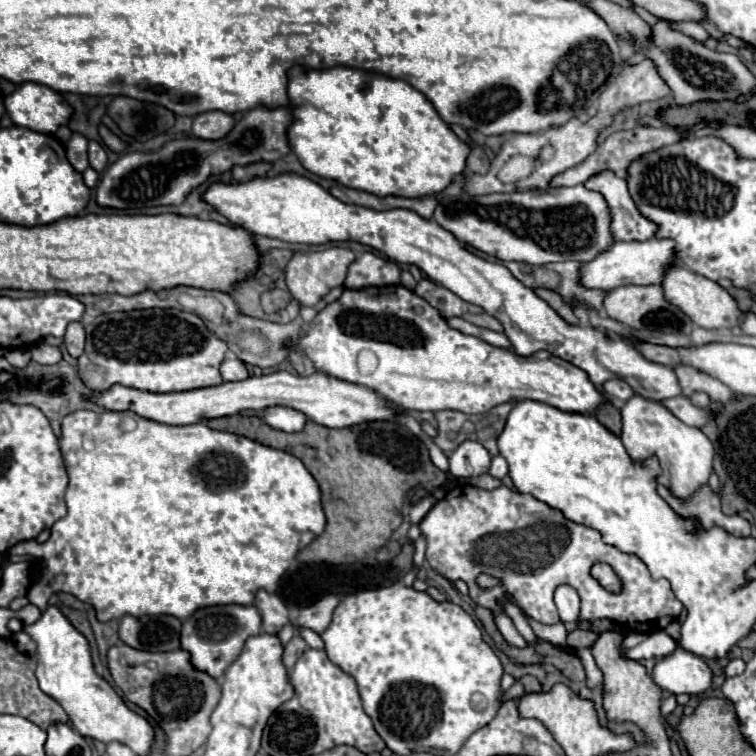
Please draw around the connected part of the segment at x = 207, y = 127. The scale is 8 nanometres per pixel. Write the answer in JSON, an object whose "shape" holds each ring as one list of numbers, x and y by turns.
{"shape":[[210,111,194,117,192,133,194,137,202,137,206,141,218,141,218,137,226,137,234,129,234,117,220,111]]}

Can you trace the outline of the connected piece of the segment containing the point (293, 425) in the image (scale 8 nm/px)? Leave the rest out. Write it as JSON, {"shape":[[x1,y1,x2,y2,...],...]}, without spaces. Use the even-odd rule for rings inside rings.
{"shape":[[270,407,270,409,264,409,264,421,274,427,274,429,280,429,280,431,286,431,286,433,296,433,296,431,302,431,306,419,304,419,304,413,298,413,296,409,286,409,286,407]]}

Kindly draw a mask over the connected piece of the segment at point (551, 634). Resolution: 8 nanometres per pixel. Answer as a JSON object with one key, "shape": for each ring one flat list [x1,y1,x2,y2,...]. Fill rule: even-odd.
{"shape":[[526,615,526,621,528,621,528,625,534,629,534,633,540,637,540,639,544,639,544,641,550,641,552,645,560,645,560,647,564,647,566,645,566,627,564,627,564,623,554,623,554,625,542,625,540,621,534,621,532,617,528,617]]}

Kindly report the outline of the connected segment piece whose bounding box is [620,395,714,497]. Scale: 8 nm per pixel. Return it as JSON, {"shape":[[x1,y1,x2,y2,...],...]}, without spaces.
{"shape":[[638,395,630,397,630,401,624,403,620,413,622,413,620,439,628,455,636,461,656,455,662,467,662,475,658,477,658,483,666,485,676,497,690,497,702,483,708,481,712,471,714,445,700,429,684,425,658,401,650,401]]}

